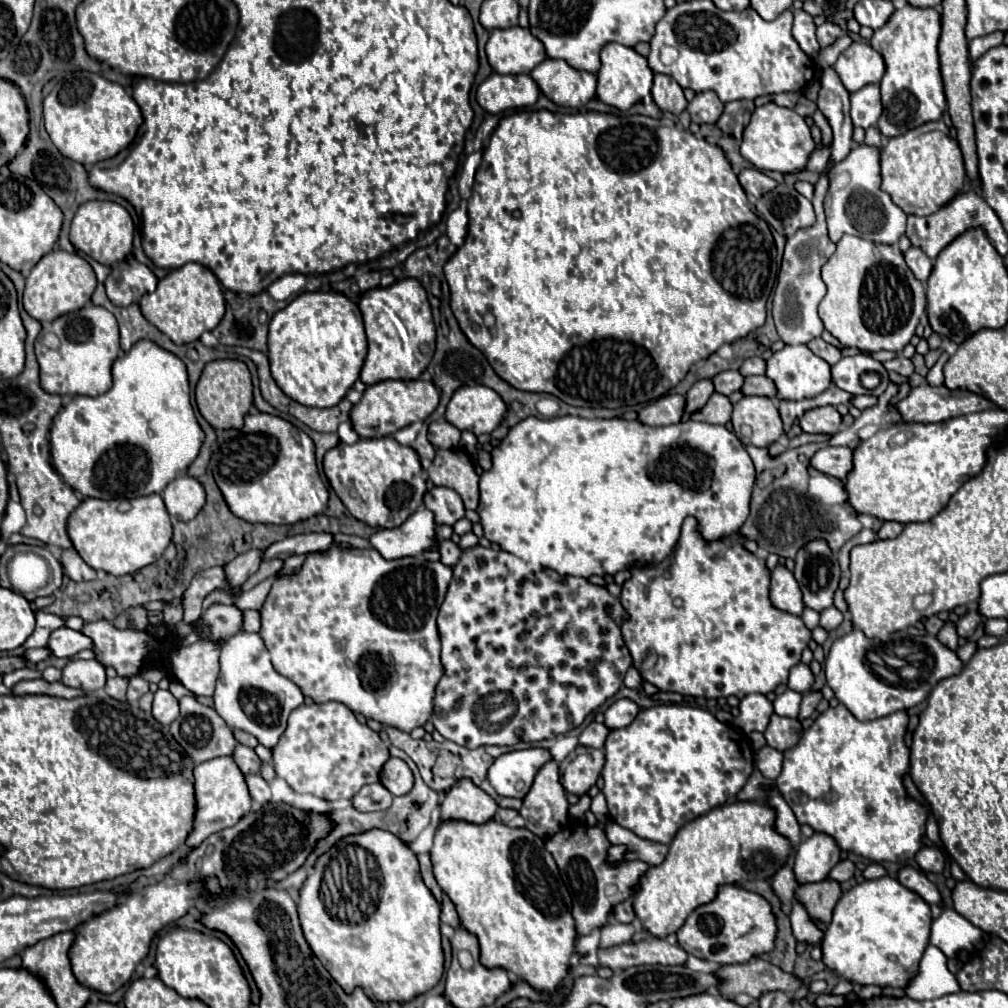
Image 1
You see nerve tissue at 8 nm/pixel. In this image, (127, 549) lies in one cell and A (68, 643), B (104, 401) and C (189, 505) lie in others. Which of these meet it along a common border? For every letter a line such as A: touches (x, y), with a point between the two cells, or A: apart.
A: apart
B: touches (104, 499)
C: touches (166, 507)

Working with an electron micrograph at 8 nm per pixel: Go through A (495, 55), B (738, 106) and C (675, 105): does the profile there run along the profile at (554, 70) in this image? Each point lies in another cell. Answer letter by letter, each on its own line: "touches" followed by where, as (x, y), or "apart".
A: touches (537, 65)
B: apart
C: apart

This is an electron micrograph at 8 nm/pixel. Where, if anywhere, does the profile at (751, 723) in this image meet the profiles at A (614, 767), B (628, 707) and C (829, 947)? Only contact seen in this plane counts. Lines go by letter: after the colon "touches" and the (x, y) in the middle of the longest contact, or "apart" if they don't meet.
A: touches (740, 729)
B: apart
C: apart

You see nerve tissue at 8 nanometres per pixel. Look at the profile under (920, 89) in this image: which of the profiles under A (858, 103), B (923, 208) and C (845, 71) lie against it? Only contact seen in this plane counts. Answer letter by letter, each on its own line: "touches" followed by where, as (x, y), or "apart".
A: touches (881, 104)
B: touches (913, 128)
C: touches (881, 57)

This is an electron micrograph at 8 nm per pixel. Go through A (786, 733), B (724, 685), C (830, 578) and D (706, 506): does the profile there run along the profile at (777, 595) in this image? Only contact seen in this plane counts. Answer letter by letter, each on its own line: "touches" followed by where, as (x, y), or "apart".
A: apart
B: touches (773, 603)
C: touches (799, 588)
D: apart

